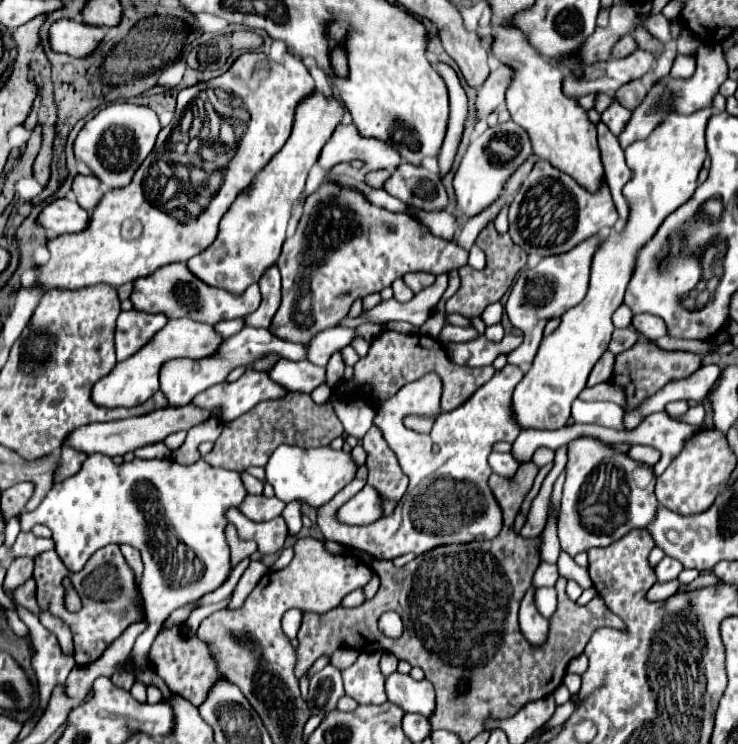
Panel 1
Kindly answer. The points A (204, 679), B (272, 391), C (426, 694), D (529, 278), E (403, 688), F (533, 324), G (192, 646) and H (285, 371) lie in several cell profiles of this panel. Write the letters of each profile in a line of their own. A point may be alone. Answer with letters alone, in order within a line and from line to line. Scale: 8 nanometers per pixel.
A G
B
C E
D F
H

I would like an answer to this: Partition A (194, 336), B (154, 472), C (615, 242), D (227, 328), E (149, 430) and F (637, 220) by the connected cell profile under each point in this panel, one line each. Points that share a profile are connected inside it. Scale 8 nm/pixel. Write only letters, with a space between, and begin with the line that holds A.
A
B
C F
D
E

